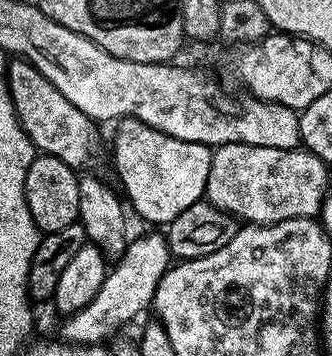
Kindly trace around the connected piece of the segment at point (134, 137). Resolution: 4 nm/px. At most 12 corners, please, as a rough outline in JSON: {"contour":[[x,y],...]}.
{"contour":[[119,121],[114,170],[144,221],[203,201],[211,147]]}

